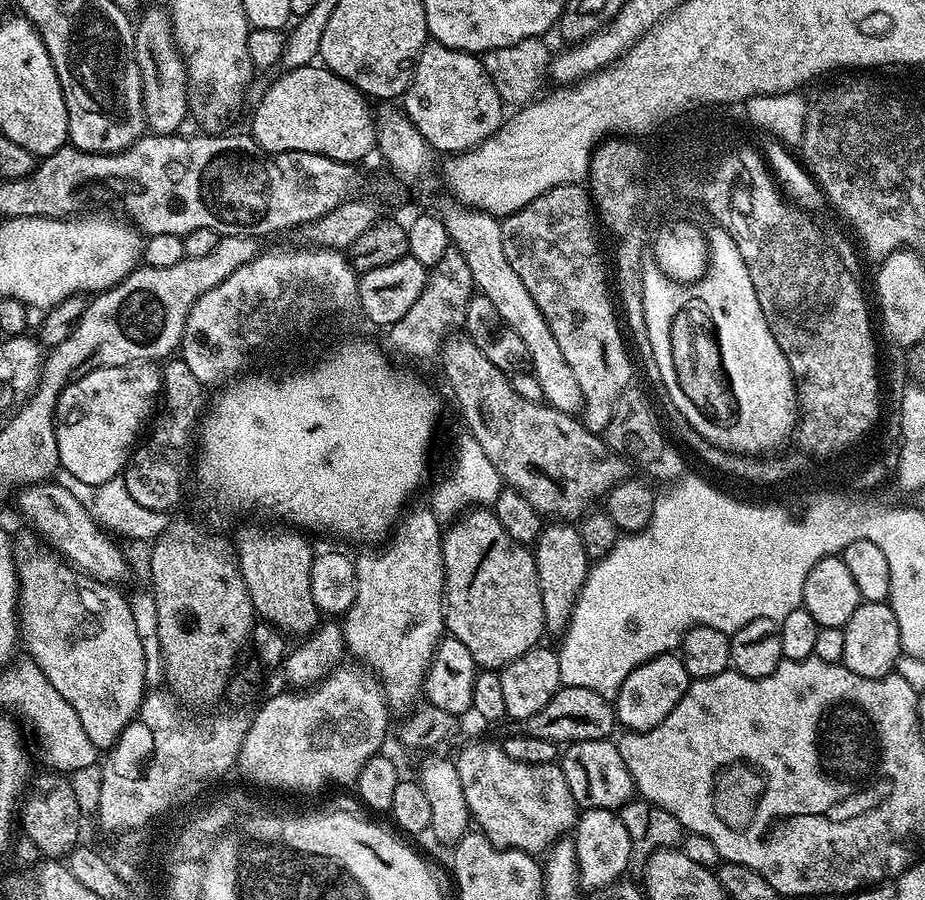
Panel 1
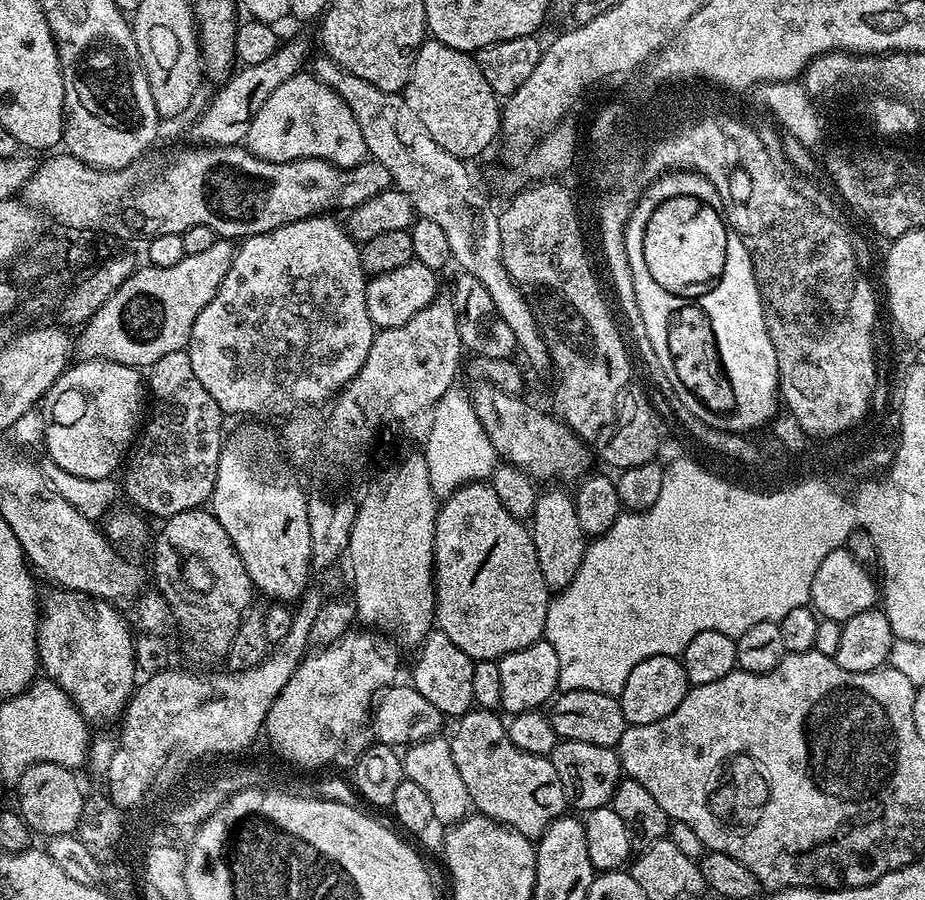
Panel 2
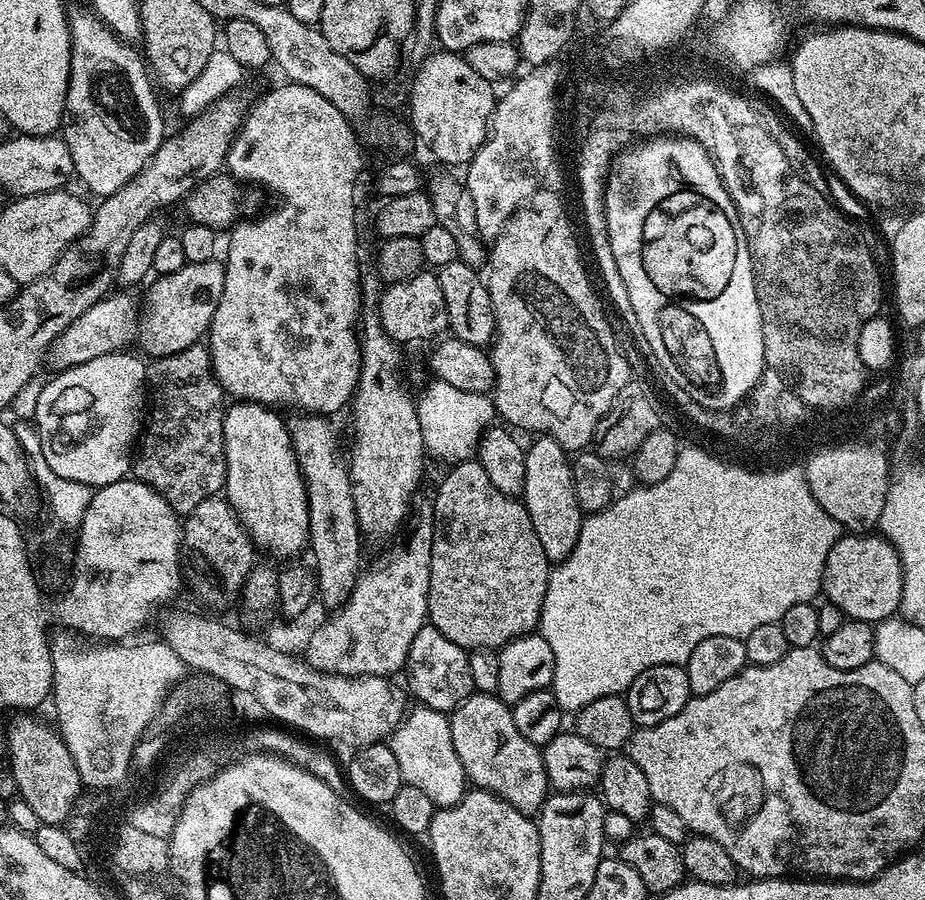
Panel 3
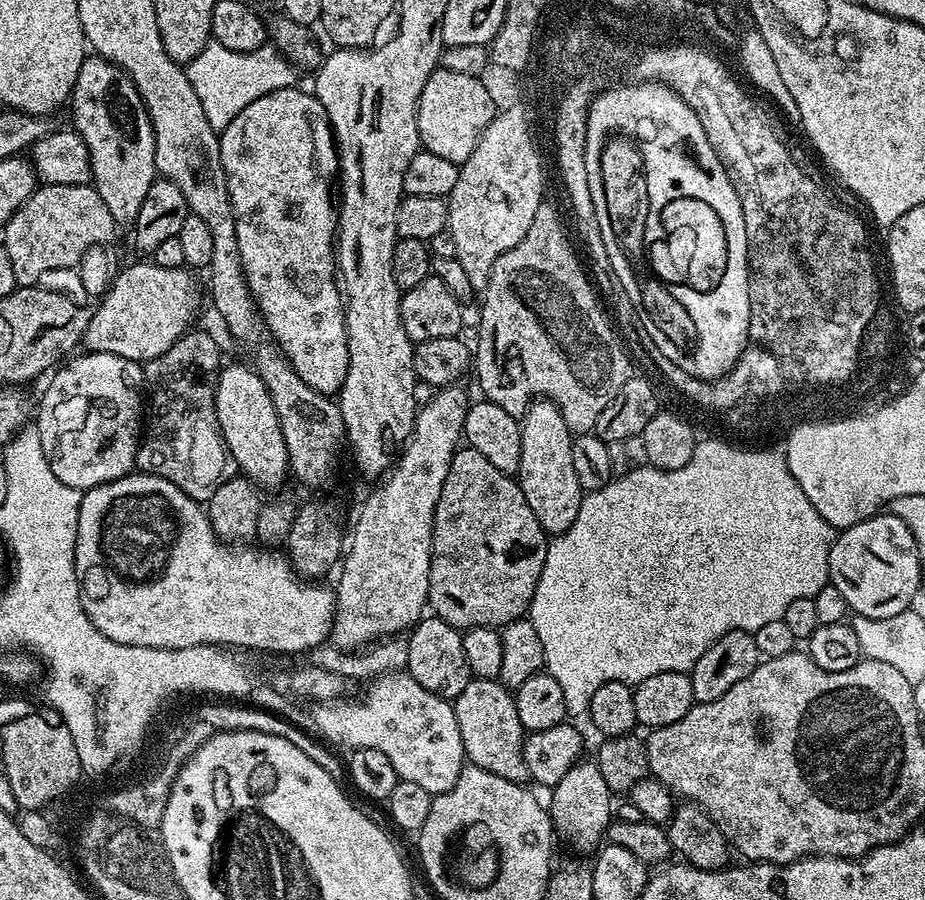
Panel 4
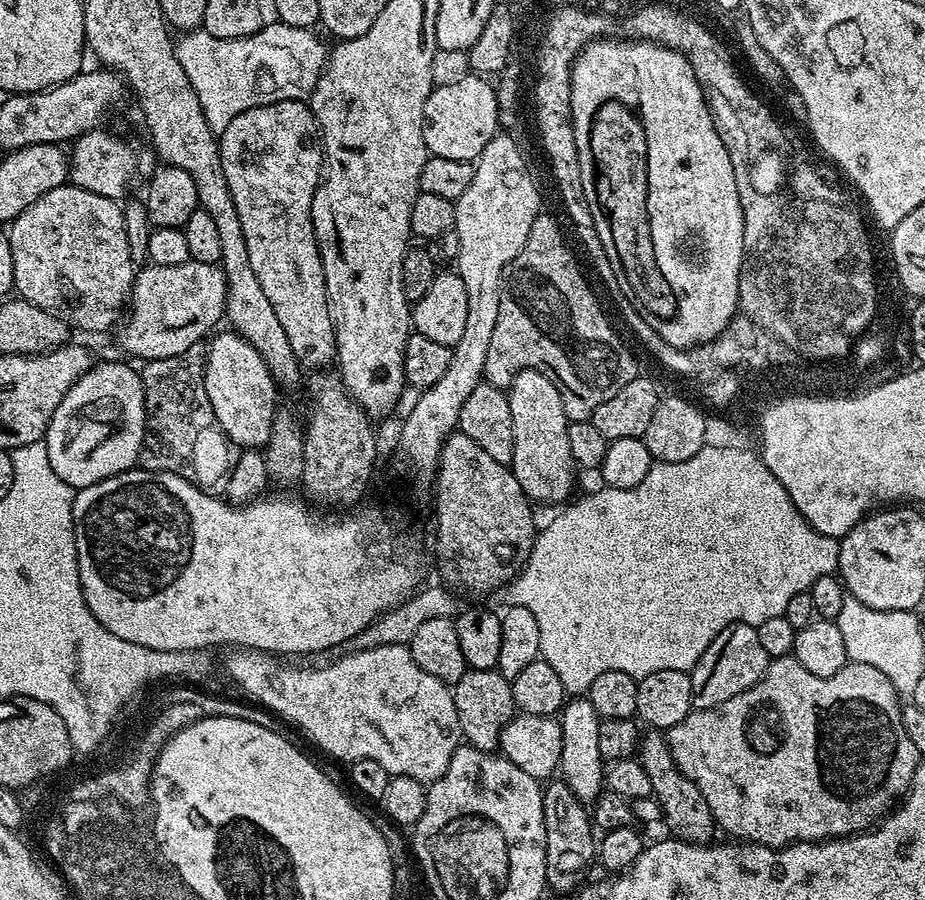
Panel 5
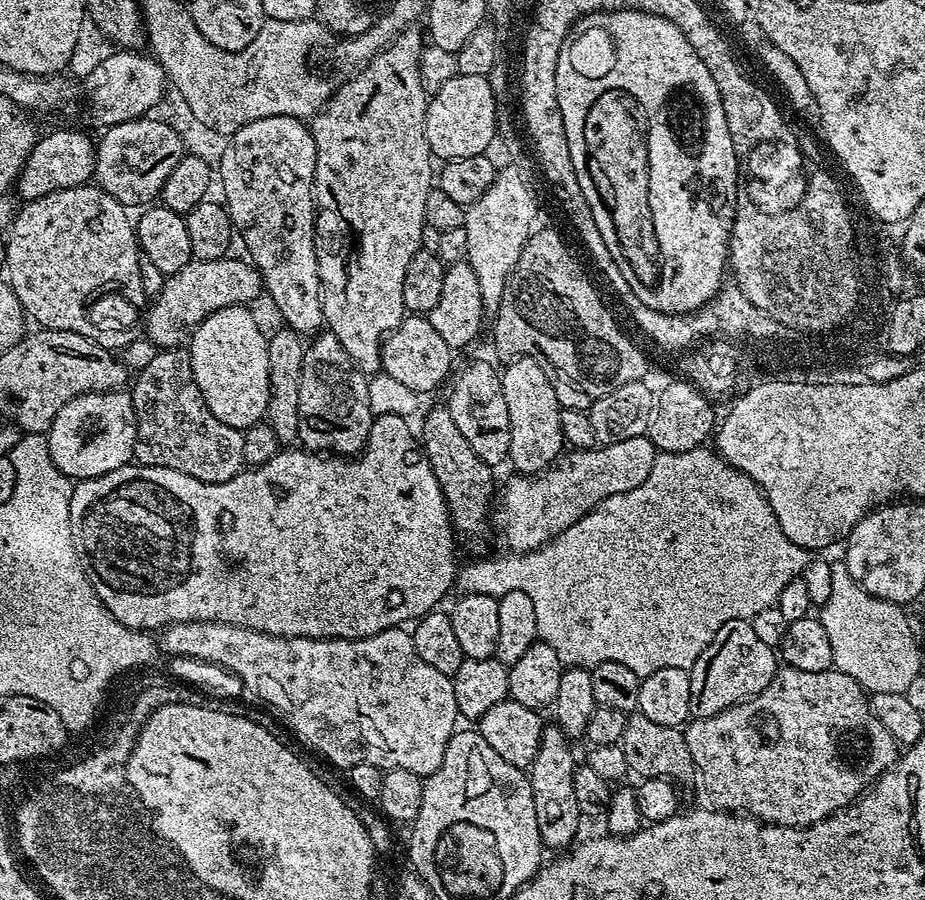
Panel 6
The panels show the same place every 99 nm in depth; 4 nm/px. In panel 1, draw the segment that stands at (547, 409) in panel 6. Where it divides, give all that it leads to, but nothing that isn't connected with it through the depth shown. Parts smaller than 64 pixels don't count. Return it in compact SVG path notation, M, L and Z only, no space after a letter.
M552 522L541 531L534 541L534 555L538 582L542 590L542 614L544 627L549 633L563 634L568 631L568 623L580 596L582 586L588 577L590 561L582 546L579 527L568 522Z

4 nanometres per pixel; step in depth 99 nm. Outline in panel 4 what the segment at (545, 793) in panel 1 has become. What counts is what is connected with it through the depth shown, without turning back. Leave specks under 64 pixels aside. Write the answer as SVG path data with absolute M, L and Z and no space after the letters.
M473 678L466 690L458 694L454 707L458 718L458 734L462 734L462 746L467 763L482 770L490 770L490 774L498 774L498 778L517 782L529 779L530 769L524 754L526 733L522 722L518 722L516 698L499 679Z

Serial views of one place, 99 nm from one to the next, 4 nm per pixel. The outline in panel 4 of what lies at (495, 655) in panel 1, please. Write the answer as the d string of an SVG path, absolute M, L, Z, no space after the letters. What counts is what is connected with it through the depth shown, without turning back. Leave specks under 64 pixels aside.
M461 446L452 455L452 465L446 474L446 482L442 482L442 494L438 498L436 507L436 521L432 531L432 565L430 566L430 586L428 587L428 602L431 611L442 617L450 626L467 630L486 626L487 628L503 629L504 625L521 619L527 613L528 607L532 604L534 590L538 586L538 578L542 574L542 566L546 562L546 550L548 549L549 533L534 518L534 510L530 510L530 502L526 502L526 494L522 494L519 483L509 473L498 470L498 466L482 458L478 450L471 446Z

